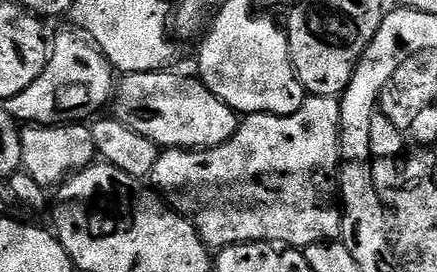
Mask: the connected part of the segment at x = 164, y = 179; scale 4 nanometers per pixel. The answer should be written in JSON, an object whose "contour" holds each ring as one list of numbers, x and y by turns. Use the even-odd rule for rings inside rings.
{"contour":[[311,95,300,110,291,115,245,116,234,136,218,147,163,150,148,179,153,190,197,229,198,236,211,249,230,247,234,243,273,243,305,249,314,243,342,238,341,141,341,102,337,98]]}

